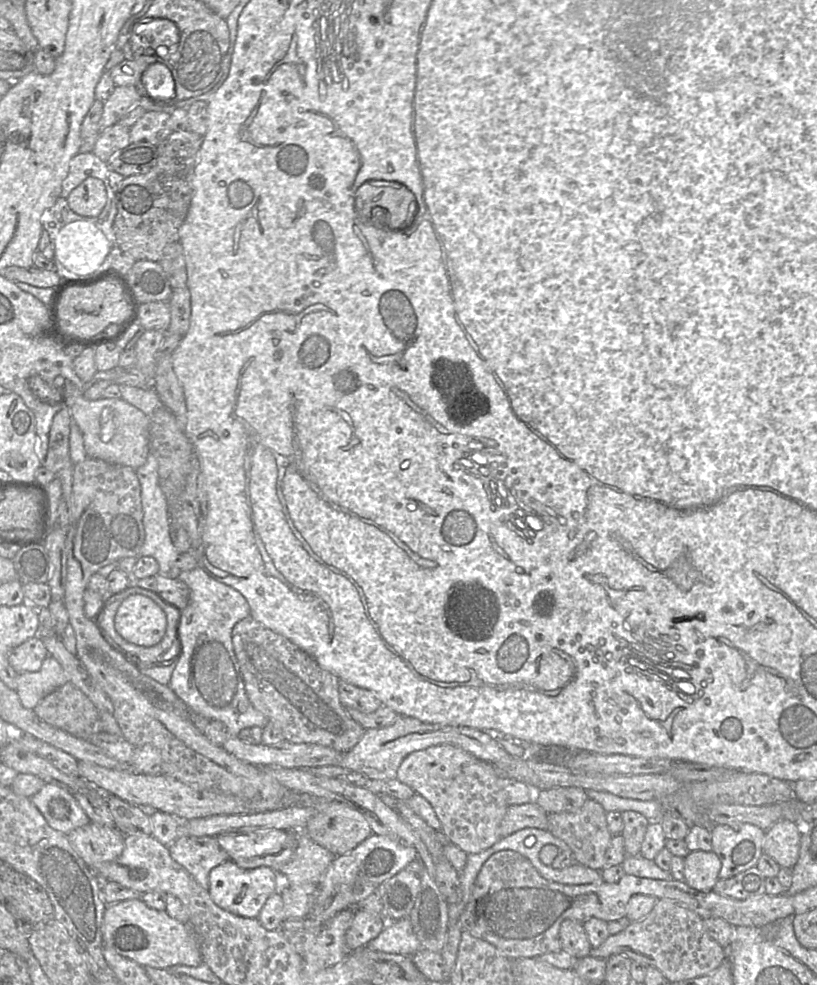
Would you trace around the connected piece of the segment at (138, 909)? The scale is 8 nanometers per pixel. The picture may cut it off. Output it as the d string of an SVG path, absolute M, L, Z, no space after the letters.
M141 898L106 905L102 944L142 967L168 969L175 965L196 967L203 963L198 941L190 926L171 918L165 910L149 908Z

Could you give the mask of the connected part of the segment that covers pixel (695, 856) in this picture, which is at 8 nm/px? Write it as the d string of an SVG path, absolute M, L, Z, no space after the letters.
M690 851L684 859L685 882L699 891L711 891L719 880L721 866L713 851Z

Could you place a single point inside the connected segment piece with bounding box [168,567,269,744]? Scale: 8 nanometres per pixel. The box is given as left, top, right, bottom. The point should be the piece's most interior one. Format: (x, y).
(207, 677)

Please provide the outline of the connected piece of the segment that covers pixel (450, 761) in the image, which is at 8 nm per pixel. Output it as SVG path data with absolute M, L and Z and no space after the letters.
M442 744L410 753L400 764L396 778L431 804L441 822L444 836L467 854L482 852L501 838L498 827L509 807L505 785L506 779L510 778L500 776L491 763L480 760L459 747Z

